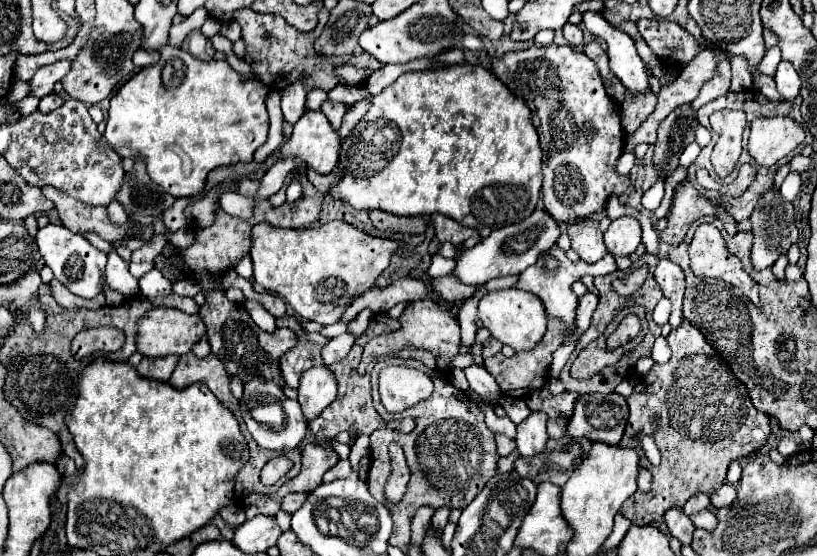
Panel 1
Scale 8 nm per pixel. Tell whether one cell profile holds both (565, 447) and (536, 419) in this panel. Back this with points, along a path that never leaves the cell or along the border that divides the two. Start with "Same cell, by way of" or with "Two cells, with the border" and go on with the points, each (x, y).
Two cells, with the border (522, 456), (532, 457), (534, 456), (534, 454), (542, 453), (545, 448), (545, 443), (548, 441), (549, 437)

